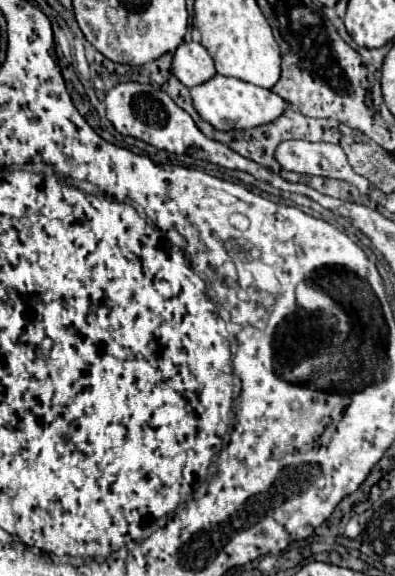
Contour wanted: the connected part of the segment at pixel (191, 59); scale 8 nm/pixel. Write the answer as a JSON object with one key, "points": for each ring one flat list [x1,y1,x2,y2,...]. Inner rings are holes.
{"points":[[194,41,182,43,174,51,172,71,186,87,196,87,216,75,212,57,200,43,194,43]]}

